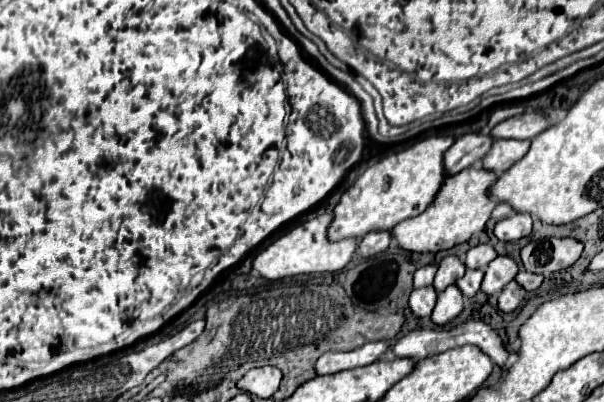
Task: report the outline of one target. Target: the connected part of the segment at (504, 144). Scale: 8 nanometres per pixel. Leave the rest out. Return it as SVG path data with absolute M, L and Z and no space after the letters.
M499 138L493 142L491 152L483 158L483 168L495 170L499 176L509 170L519 158L527 154L531 140L513 140L513 138Z

